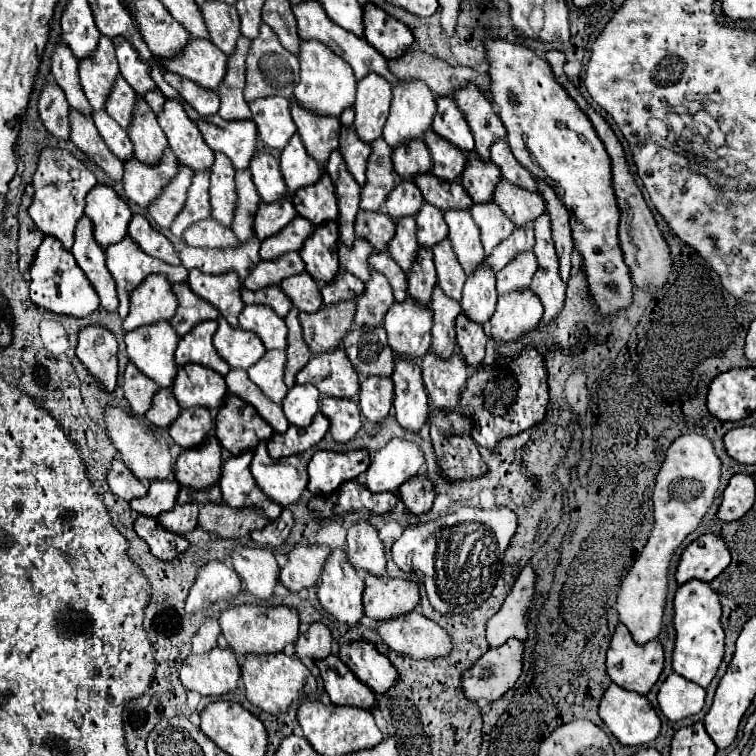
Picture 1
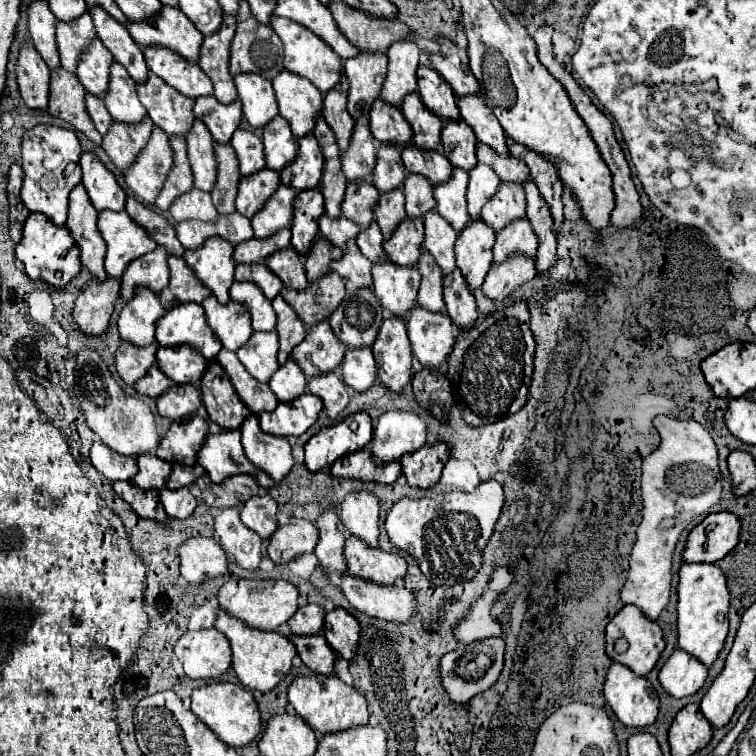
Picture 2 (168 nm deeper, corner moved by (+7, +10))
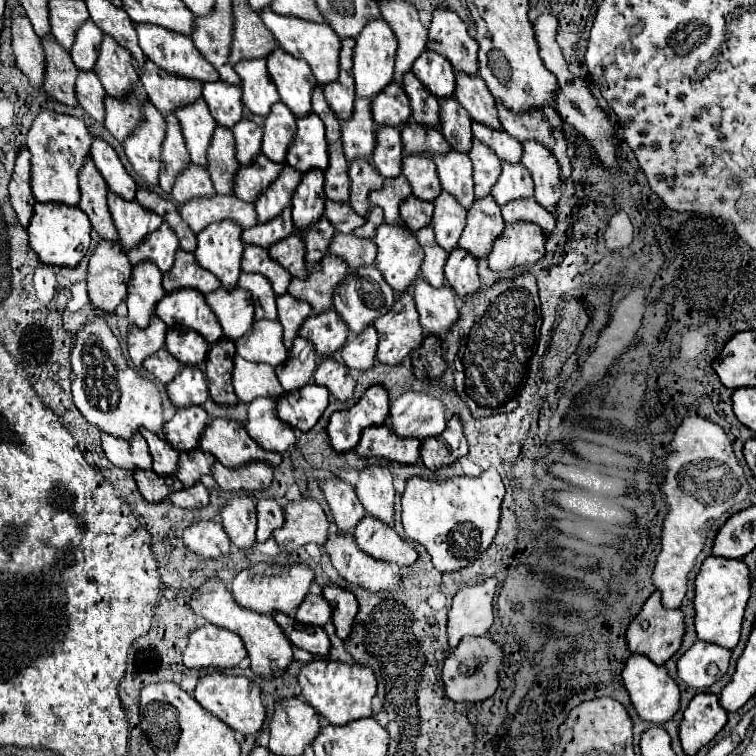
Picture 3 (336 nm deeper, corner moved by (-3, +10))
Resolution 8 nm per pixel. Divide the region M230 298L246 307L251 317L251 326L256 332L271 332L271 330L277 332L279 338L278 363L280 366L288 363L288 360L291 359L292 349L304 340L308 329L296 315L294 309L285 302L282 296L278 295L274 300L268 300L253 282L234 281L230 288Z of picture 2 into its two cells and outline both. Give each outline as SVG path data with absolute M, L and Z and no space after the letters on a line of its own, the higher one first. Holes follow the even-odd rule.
M234 281L230 298L246 307L251 317L251 326L256 332L271 332L276 329L277 315L271 300L253 282Z
M276 296L274 300L271 300L271 304L277 315L275 329L279 338L277 359L280 366L284 366L291 359L292 349L306 337L308 328L282 296Z

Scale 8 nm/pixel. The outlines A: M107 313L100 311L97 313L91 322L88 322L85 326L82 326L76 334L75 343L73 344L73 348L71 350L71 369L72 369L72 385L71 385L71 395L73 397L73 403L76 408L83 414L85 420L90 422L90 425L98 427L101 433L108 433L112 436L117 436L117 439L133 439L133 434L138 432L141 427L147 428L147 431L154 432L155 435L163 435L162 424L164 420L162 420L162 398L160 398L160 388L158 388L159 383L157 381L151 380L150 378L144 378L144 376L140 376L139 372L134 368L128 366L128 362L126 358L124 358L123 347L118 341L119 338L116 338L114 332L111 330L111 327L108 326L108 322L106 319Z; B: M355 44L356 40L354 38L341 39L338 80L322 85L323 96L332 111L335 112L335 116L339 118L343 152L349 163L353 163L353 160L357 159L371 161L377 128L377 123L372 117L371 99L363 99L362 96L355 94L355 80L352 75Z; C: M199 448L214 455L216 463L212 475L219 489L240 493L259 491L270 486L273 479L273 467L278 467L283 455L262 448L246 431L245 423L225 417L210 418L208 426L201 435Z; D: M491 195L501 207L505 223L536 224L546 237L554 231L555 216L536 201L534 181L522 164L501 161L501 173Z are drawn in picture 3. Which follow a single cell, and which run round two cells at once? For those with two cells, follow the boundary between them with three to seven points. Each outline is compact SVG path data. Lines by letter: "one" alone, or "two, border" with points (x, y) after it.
A: one
B: two, border (357, 95), (353, 100), (353, 108), (349, 117), (340, 121)
C: two, border (217, 461), (228, 467), (235, 467), (254, 459), (259, 459), (267, 462), (272, 467)
D: two, border (534, 197), (512, 199), (500, 206)

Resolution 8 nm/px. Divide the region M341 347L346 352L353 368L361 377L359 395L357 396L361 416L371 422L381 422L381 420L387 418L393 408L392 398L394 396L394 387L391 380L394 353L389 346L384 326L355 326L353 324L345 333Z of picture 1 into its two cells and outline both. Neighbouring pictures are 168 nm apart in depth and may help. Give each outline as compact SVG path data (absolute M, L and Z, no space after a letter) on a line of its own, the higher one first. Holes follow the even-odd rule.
M383 325L355 326L345 333L342 350L360 377L391 377L394 353Z
M368 375L359 384L357 401L361 416L371 422L381 422L387 418L392 407L394 387L391 377Z

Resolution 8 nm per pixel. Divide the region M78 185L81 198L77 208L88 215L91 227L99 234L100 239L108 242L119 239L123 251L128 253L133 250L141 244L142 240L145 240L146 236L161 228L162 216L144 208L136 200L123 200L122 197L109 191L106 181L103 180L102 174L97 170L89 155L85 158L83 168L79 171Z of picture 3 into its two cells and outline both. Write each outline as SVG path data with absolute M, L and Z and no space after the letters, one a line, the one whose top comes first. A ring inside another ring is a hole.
M89 155L85 158L83 168L79 171L78 185L81 198L77 208L88 215L92 229L99 234L100 239L108 242L119 239L119 233L115 229L107 203L109 189Z
M109 191L107 203L119 233L120 246L127 253L141 244L150 233L161 228L162 216L144 208L136 200L123 200Z

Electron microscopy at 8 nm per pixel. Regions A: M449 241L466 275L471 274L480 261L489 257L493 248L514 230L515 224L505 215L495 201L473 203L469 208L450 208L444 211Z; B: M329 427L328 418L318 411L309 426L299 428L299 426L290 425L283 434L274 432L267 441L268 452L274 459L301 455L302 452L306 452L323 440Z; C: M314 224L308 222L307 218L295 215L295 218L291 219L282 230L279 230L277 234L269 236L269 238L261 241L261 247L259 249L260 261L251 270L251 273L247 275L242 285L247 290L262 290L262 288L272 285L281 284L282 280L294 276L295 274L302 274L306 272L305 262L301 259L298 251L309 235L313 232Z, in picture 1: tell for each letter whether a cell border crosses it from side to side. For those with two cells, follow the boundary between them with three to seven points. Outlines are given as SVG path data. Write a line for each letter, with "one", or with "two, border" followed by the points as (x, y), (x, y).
A: two, border (470, 209), (469, 211), (474, 223), (479, 229), (480, 242), (486, 256)
B: one
C: two, border (297, 251), (286, 251), (273, 259), (260, 259)

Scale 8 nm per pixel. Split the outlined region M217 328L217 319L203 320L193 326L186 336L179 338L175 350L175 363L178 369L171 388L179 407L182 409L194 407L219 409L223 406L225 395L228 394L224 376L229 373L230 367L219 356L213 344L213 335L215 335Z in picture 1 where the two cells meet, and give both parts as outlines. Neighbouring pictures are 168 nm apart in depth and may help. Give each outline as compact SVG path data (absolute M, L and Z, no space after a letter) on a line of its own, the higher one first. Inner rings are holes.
M203 320L186 336L181 336L175 350L175 363L183 365L201 365L215 370L215 373L226 376L230 367L227 362L219 356L213 344L213 335L218 328L216 320Z
M201 365L178 366L171 388L182 409L219 409L228 394L224 376Z

